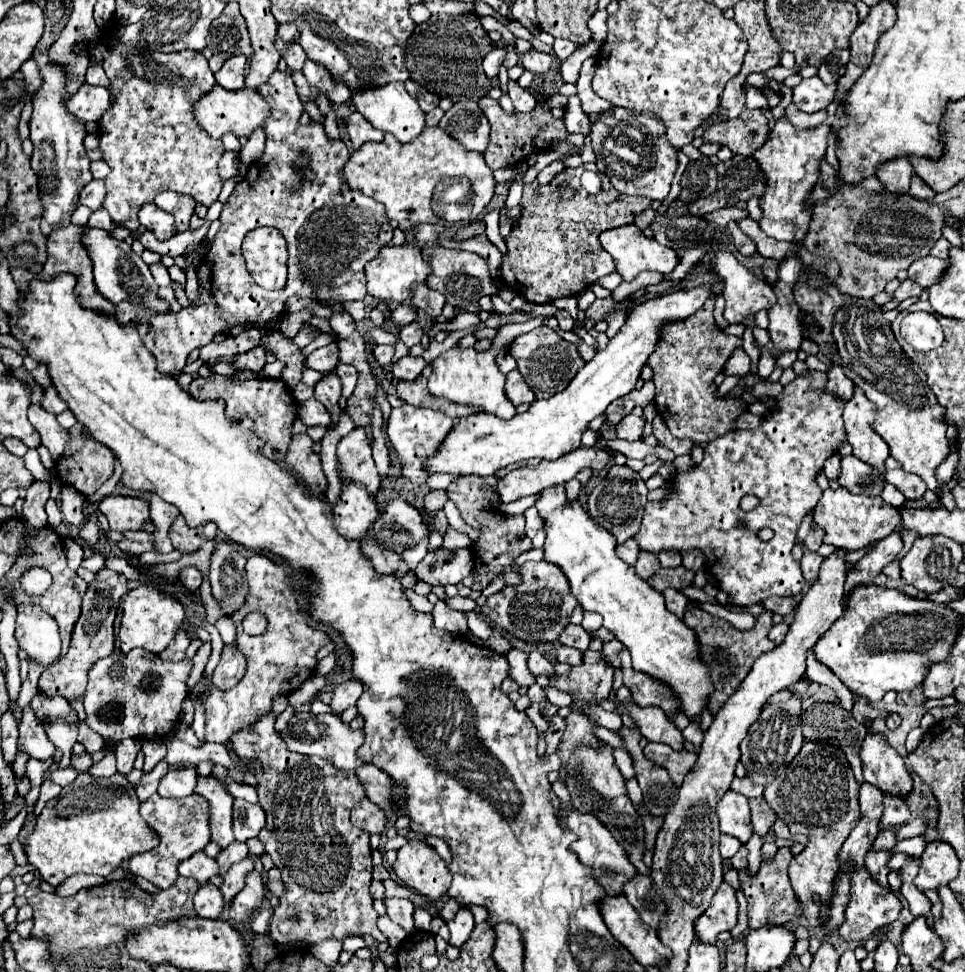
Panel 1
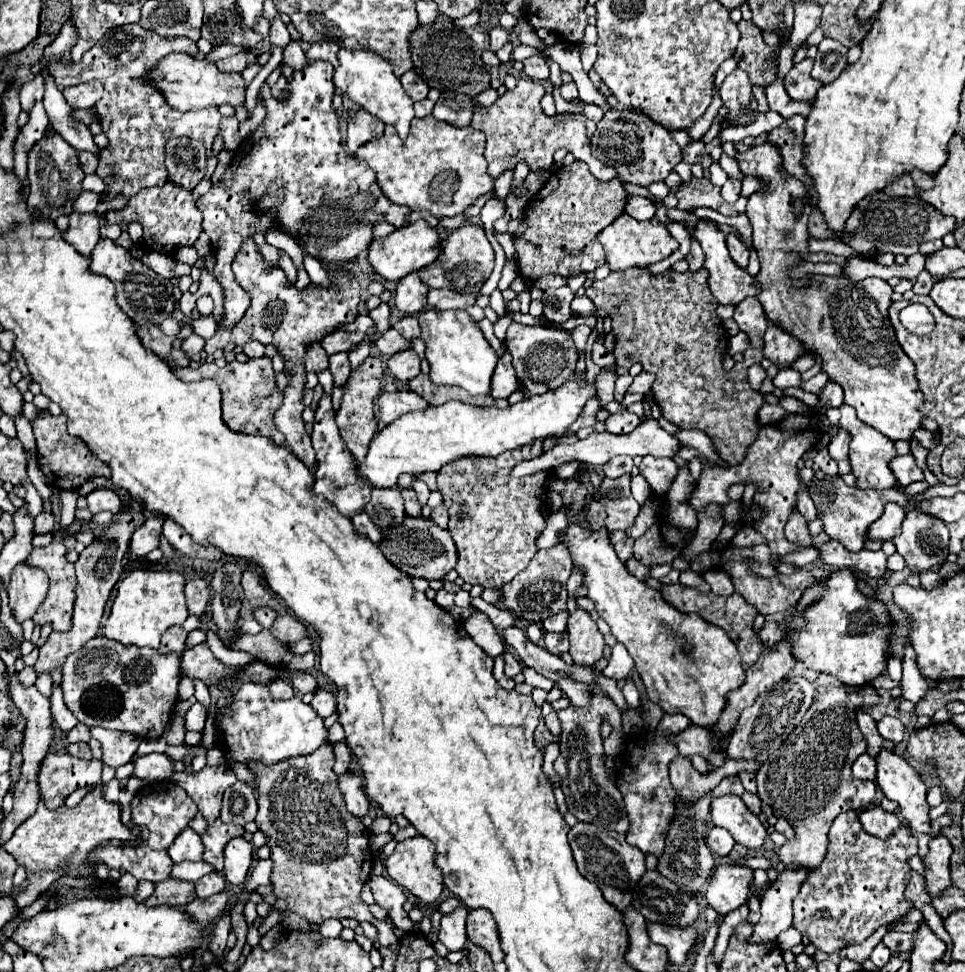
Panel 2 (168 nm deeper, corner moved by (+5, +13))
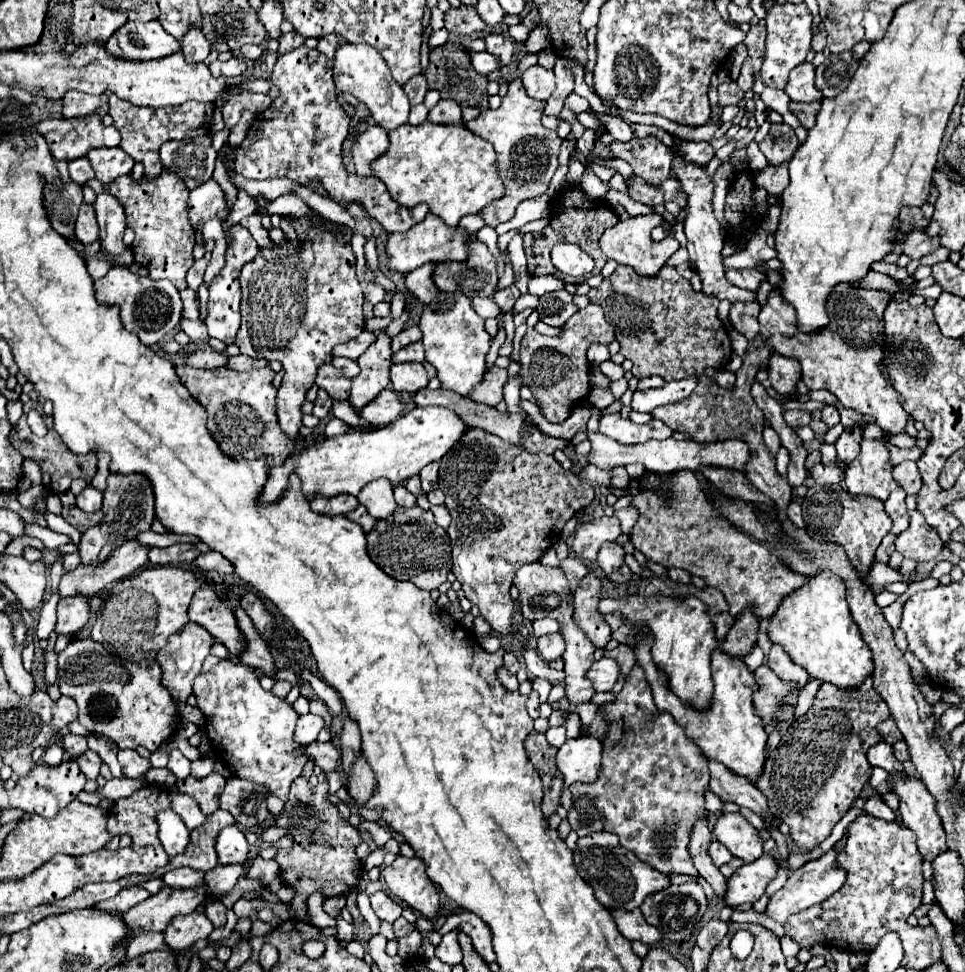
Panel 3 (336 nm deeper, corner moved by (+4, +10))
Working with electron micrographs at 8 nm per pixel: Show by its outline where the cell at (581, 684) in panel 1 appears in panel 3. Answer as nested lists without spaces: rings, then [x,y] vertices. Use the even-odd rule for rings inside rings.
[[[586,574],[578,588],[574,590],[574,616],[576,624],[584,628],[584,634],[592,640],[596,648],[604,648],[610,640],[610,626],[604,620],[604,616],[598,612],[598,602],[600,602],[600,578],[594,574]]]

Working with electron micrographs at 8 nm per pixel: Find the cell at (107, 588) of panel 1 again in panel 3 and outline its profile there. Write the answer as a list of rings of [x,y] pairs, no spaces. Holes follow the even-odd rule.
[[[112,472],[108,476],[108,486],[104,490],[104,504],[102,504],[102,524],[96,524],[88,528],[82,534],[80,540],[80,556],[82,564],[94,564],[96,560],[104,560],[108,556],[110,548],[118,548],[130,538],[136,538],[136,534],[150,530],[154,520],[154,492],[152,484],[144,474],[116,474]]]

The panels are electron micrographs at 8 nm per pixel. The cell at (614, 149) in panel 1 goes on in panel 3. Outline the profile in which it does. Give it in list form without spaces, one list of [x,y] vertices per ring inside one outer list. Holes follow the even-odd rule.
[[[654,136],[634,138],[626,144],[614,142],[612,152],[616,152],[618,158],[626,160],[632,166],[634,174],[652,186],[658,186],[664,178],[670,176],[674,154]]]

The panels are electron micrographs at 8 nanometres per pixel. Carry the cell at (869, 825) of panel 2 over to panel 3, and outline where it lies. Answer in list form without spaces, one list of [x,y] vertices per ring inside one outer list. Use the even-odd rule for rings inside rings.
[[[880,794],[870,796],[870,798],[866,800],[866,804],[864,804],[864,810],[866,810],[870,816],[876,816],[876,818],[882,818],[882,820],[888,820],[888,822],[894,820],[894,812],[886,806],[886,802],[882,800]]]

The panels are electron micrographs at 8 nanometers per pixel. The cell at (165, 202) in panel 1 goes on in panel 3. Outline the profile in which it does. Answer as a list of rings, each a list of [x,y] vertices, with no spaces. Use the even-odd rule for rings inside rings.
[[[210,134],[200,138],[188,138],[188,140],[172,140],[162,144],[160,148],[160,160],[164,168],[172,172],[184,172],[182,178],[192,190],[212,178],[216,156],[218,154],[212,148]]]

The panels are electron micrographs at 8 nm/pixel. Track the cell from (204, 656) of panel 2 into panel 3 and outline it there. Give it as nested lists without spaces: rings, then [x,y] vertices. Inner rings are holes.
[[[220,660],[210,672],[198,674],[194,680],[194,696],[206,718],[208,738],[230,772],[238,778],[268,784],[270,792],[286,802],[292,782],[300,776],[308,762],[304,756],[294,754],[302,748],[292,740],[298,720],[294,708],[264,690],[252,668],[234,660]]]

